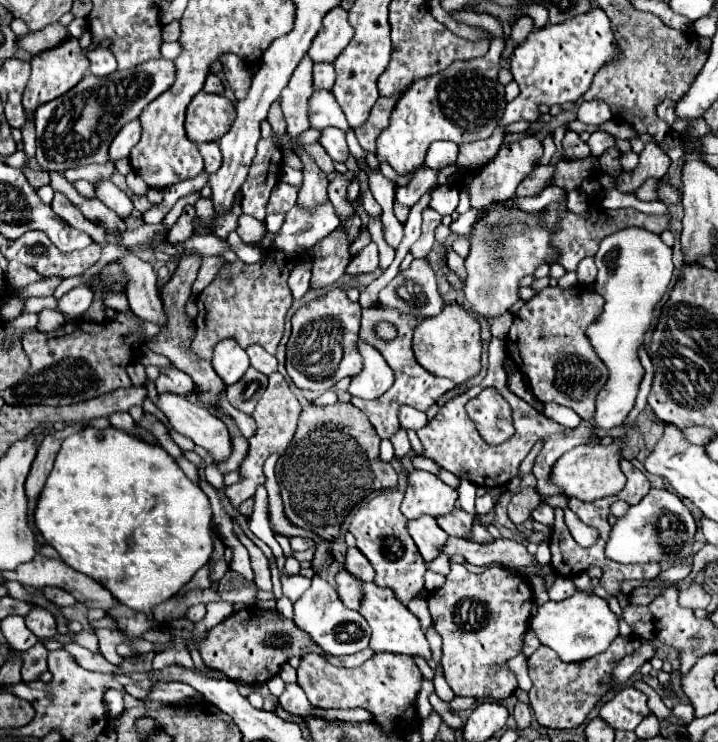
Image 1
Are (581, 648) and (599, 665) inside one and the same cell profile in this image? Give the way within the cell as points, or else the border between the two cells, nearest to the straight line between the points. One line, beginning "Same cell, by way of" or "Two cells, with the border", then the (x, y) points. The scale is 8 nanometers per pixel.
Two cells, with the border (554, 650), (560, 657), (560, 660), (564, 662), (581, 662), (601, 654), (614, 641)

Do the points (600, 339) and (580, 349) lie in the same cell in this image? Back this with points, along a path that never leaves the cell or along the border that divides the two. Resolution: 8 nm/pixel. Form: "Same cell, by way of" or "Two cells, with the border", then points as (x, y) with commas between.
Two cells, with the border (603, 300), (605, 304), (602, 313), (586, 328), (585, 333), (588, 341), (594, 347), (595, 355), (602, 359), (602, 362), (608, 369), (608, 380)

